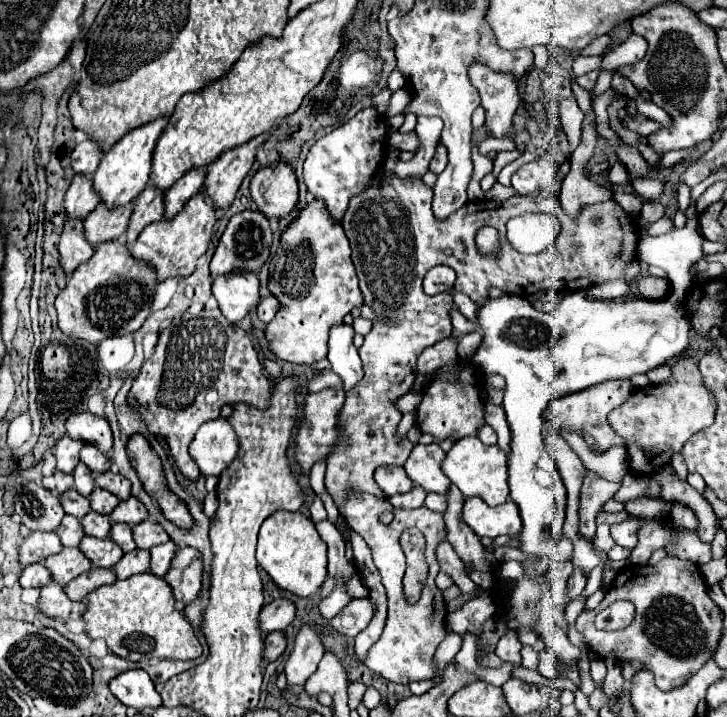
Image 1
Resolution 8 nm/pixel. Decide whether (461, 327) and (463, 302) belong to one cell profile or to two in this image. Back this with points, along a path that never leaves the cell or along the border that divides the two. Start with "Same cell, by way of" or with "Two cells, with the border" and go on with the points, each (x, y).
Two cells, with the border (455, 308), (459, 309), (459, 312), (461, 312), (463, 316), (466, 316), (469, 320), (471, 320), (471, 322), (476, 322)

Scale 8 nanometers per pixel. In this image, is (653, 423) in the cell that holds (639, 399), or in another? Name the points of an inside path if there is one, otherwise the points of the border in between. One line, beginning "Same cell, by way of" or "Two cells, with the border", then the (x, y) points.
Same cell, by way of (644, 411)

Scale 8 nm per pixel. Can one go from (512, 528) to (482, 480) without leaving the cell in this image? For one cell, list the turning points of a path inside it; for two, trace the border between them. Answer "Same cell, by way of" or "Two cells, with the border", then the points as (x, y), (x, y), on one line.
Two cells, with the border (466, 499), (479, 497), (490, 507), (495, 507), (504, 504), (509, 498)

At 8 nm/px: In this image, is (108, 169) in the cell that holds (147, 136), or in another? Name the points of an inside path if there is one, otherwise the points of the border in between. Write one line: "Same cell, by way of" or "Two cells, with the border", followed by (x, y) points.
Same cell, by way of (138, 142), (125, 159)

